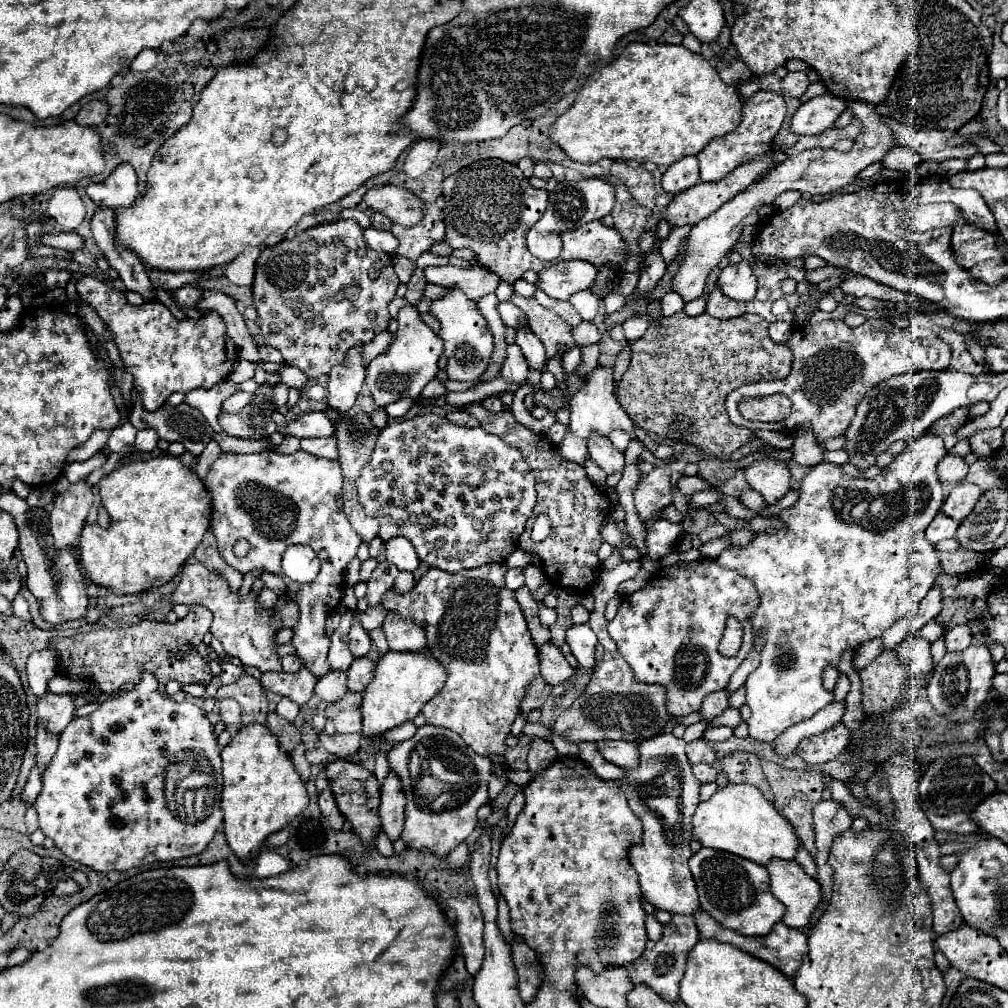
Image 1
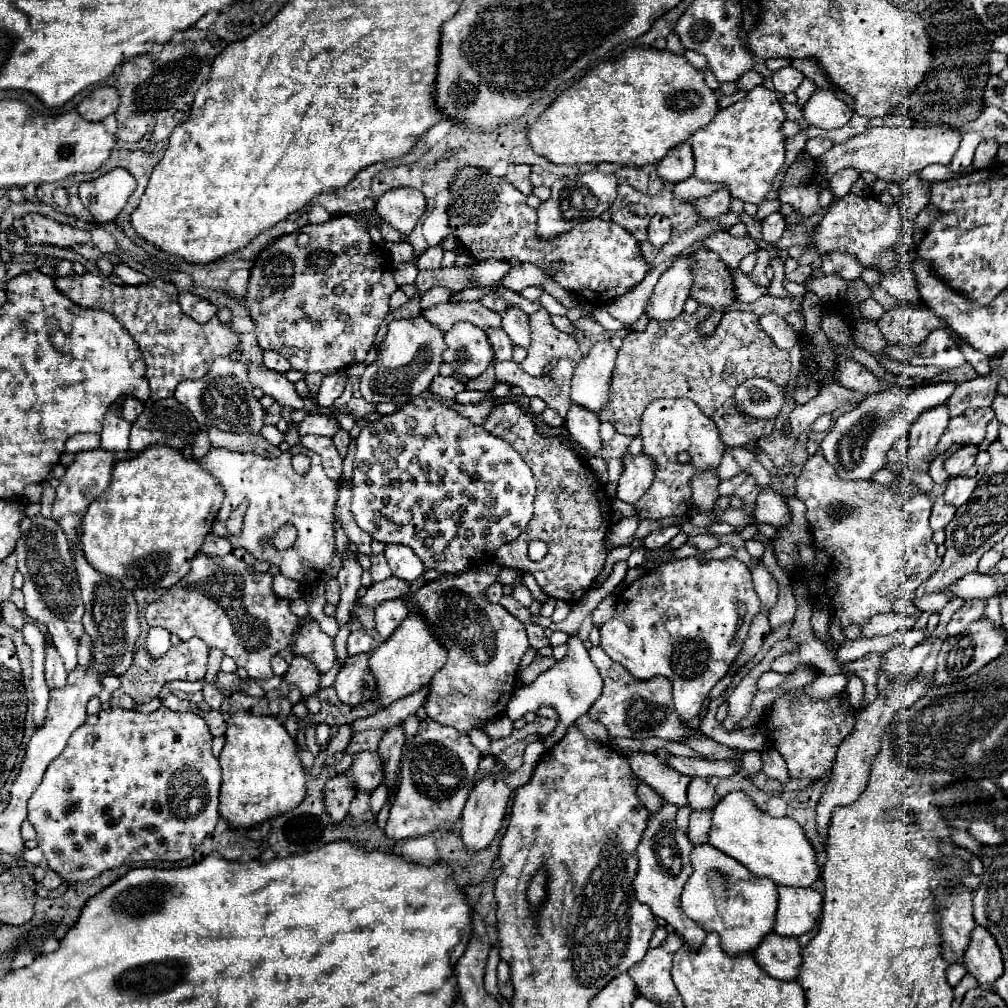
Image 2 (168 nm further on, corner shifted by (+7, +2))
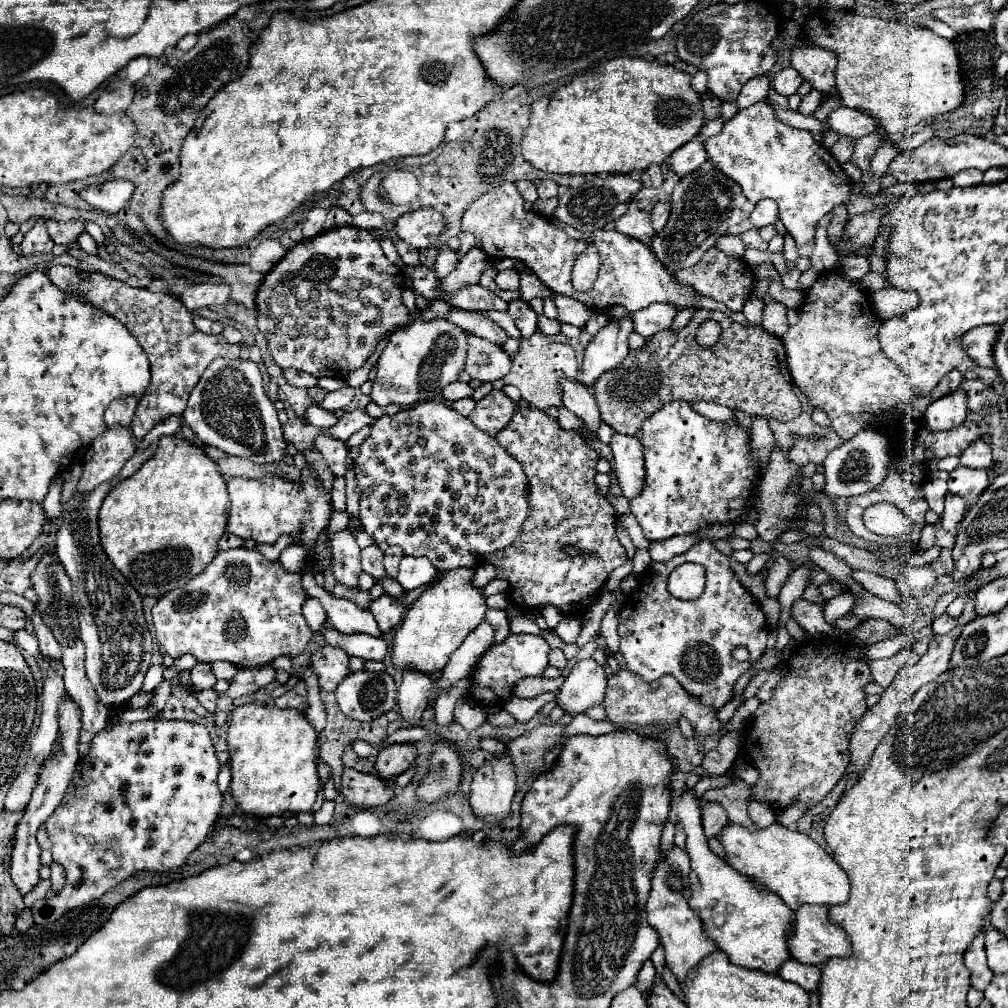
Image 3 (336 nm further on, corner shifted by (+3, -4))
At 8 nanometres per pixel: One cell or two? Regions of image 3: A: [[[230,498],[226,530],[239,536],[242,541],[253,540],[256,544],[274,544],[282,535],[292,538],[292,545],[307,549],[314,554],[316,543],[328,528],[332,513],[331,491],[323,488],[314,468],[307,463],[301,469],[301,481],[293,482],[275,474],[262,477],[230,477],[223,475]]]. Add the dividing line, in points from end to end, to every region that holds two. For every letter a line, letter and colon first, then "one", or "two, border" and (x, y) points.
A: one

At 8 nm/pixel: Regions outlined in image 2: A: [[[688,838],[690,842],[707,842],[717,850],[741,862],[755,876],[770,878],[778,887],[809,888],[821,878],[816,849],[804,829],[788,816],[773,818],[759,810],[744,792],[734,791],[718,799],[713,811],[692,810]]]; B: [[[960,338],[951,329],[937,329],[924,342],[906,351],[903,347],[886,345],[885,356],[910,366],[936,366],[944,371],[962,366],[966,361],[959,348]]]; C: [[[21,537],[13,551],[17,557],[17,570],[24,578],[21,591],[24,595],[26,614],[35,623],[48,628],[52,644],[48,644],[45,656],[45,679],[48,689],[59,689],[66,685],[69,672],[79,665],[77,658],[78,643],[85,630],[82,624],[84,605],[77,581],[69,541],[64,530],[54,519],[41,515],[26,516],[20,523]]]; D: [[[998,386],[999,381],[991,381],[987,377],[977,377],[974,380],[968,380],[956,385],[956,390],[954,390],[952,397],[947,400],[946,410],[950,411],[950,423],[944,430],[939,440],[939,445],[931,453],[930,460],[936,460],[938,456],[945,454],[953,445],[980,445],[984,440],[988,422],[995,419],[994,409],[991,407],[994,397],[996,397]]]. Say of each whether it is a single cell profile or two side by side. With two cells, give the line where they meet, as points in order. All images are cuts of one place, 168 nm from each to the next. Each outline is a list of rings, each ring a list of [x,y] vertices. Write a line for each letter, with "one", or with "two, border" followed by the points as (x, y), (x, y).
A: two, border (711, 811), (710, 828), (708, 830), (709, 842)
B: one
C: two, border (52, 643), (61, 658), (68, 672)
D: two, border (990, 407), (980, 406), (967, 409), (951, 417)

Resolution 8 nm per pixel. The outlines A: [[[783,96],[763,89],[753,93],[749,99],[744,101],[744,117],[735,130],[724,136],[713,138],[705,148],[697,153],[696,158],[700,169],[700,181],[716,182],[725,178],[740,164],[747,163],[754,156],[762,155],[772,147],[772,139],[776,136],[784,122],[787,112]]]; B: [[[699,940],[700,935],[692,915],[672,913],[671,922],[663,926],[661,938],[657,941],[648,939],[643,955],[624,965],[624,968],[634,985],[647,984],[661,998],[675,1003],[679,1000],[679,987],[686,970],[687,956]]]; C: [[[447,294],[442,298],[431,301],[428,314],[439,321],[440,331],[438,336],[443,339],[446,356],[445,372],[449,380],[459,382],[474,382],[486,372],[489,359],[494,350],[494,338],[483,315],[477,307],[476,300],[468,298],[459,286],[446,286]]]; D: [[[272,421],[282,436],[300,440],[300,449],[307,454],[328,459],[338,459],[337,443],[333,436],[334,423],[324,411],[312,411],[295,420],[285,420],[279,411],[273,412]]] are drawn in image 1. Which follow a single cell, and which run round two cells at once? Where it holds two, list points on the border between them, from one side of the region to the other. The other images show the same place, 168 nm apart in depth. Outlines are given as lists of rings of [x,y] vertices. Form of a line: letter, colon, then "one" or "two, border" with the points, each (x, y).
A: one
B: one
C: one
D: two, border (332, 435), (308, 437), (300, 441)

